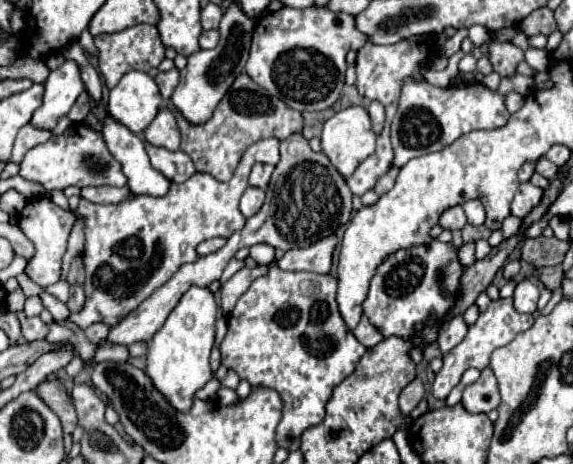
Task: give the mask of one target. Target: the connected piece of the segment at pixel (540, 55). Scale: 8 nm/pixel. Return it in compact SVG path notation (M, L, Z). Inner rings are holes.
M528 47L524 51L526 55L526 63L536 69L536 71L548 71L550 67L550 53L546 49L534 49L534 47Z

